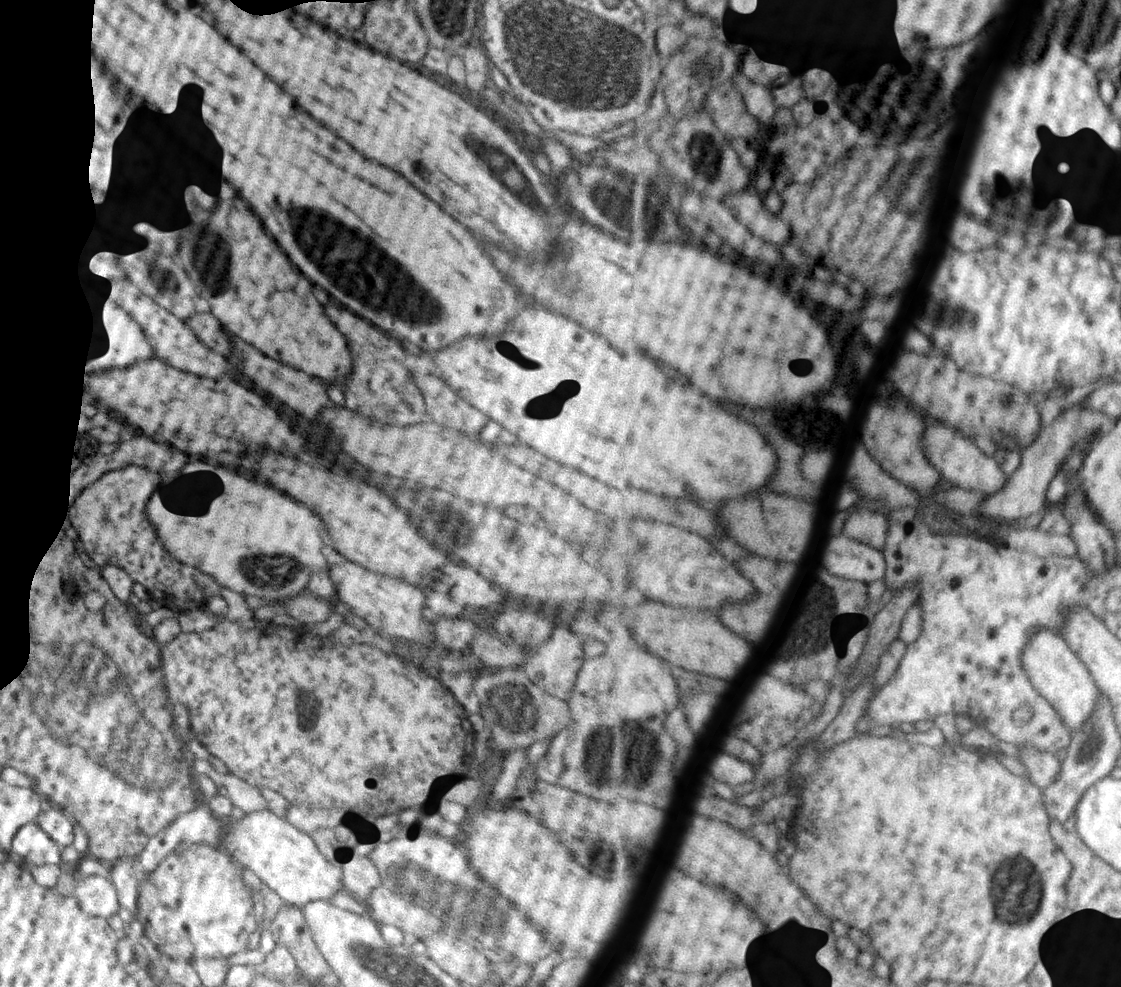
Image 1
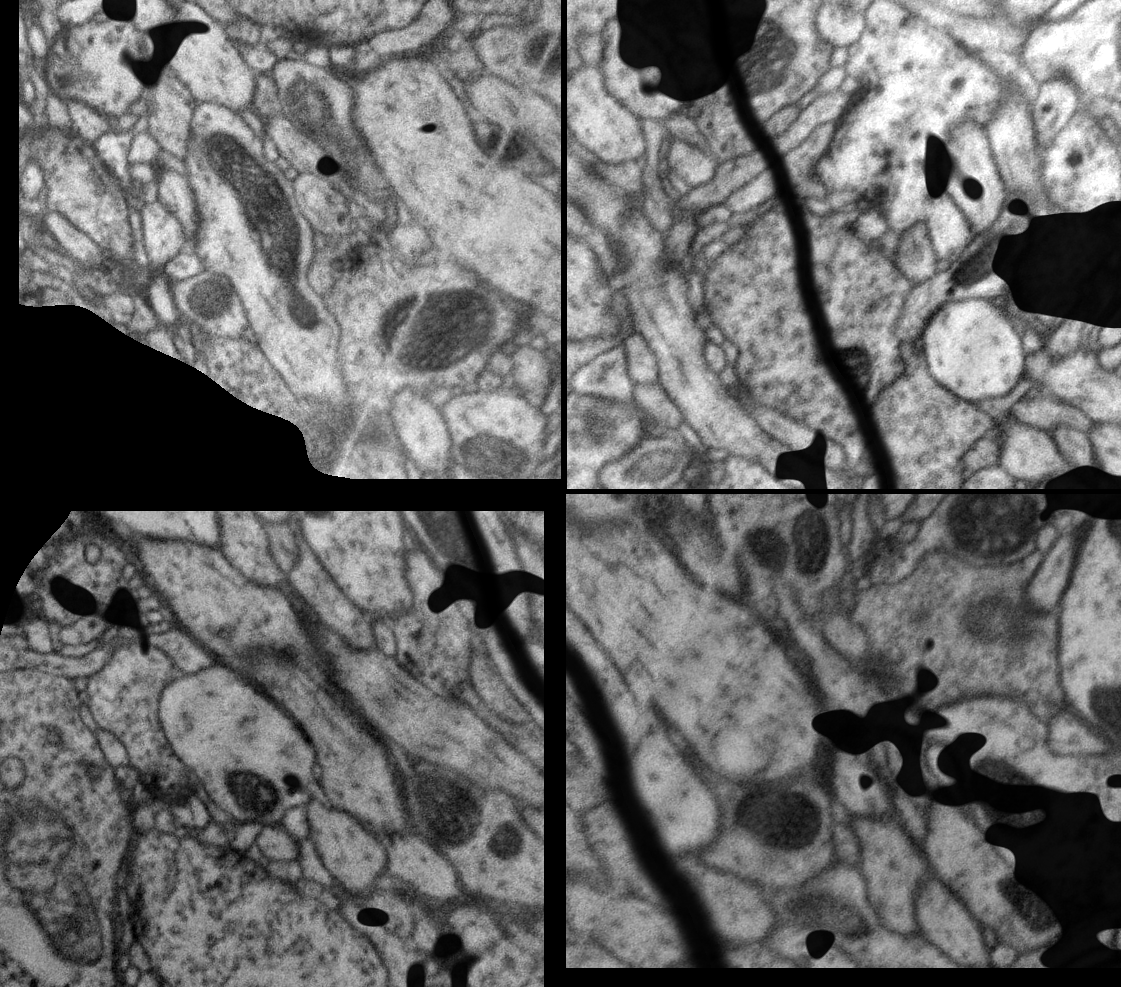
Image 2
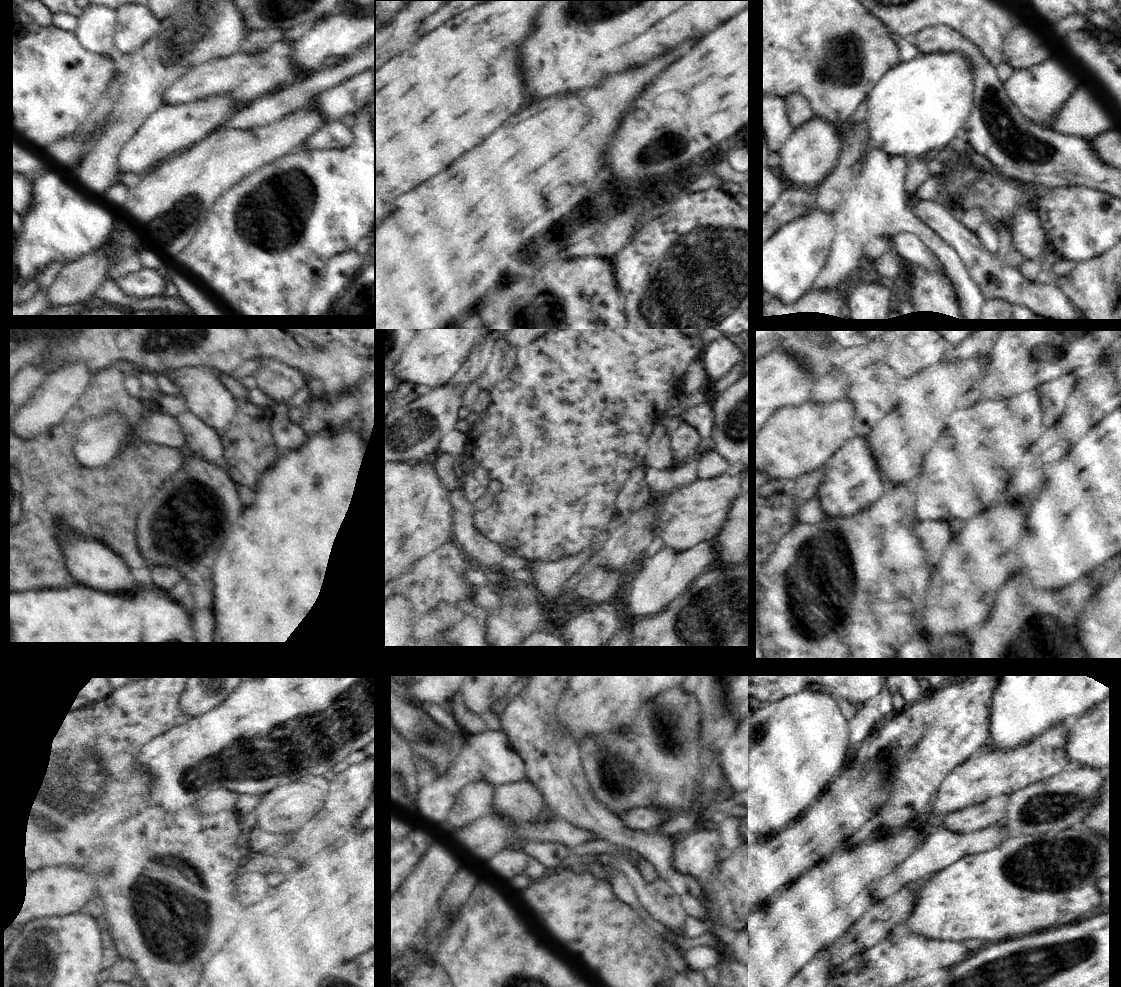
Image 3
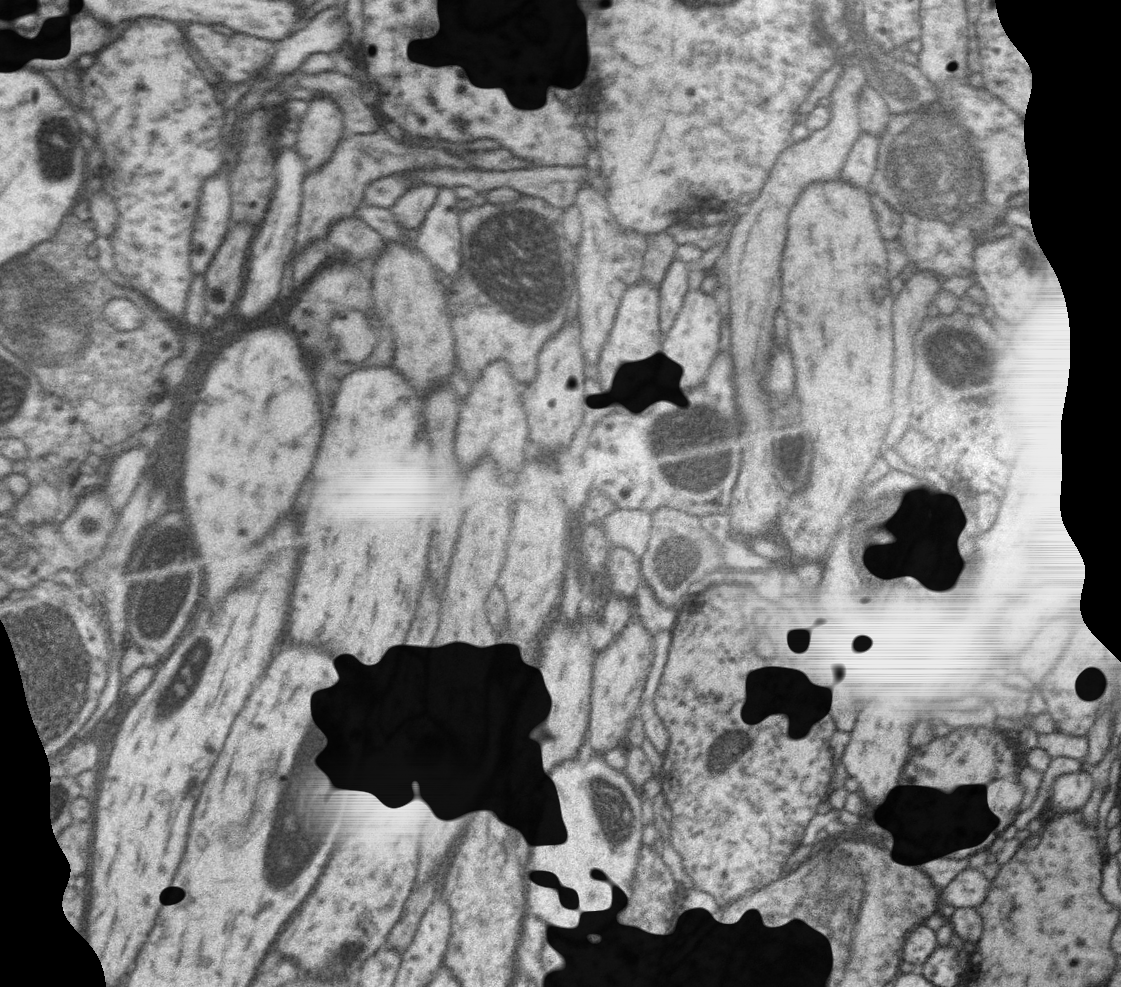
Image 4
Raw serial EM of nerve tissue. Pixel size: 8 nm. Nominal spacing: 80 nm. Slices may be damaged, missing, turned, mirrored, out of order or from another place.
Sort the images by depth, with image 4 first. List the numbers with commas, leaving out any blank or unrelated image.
4, 1, 2, 3

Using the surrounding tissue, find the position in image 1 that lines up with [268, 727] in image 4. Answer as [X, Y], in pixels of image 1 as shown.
[459, 266]

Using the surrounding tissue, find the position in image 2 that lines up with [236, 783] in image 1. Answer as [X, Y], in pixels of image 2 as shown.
[148, 981]

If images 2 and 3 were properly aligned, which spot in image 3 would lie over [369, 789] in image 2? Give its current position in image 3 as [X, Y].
[737, 541]

